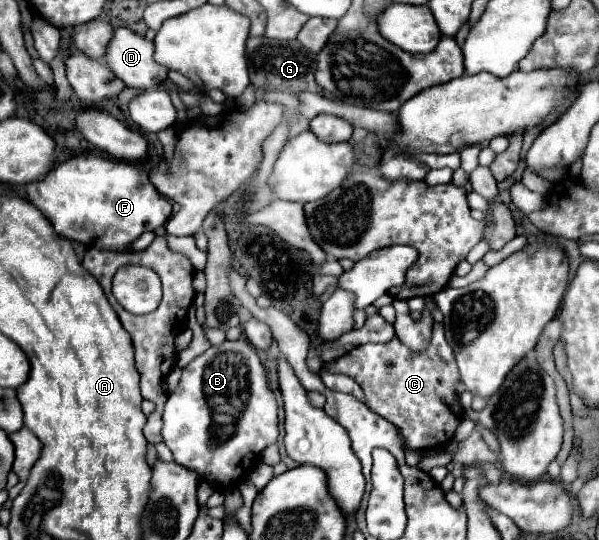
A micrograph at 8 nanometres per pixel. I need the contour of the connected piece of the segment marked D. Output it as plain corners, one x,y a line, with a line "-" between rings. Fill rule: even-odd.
124,26
114,30
106,64
128,88
148,90
168,78
168,68
154,60
154,42

